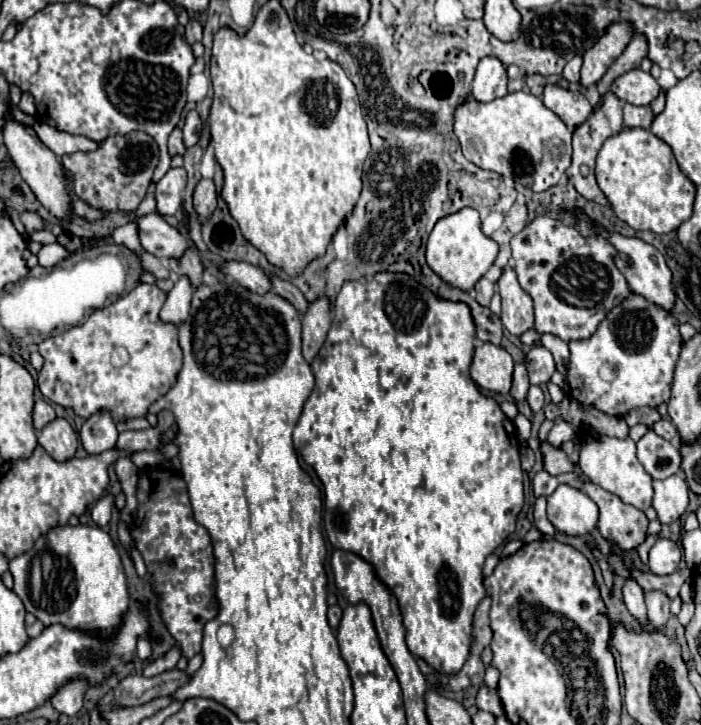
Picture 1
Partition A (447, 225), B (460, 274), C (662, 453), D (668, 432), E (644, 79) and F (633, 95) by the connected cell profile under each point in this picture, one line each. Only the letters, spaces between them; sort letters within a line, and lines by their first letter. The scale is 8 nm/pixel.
A B
C
D
E F

